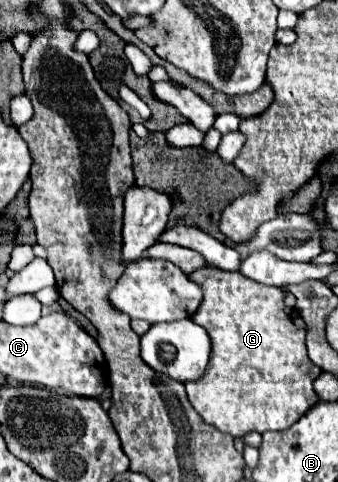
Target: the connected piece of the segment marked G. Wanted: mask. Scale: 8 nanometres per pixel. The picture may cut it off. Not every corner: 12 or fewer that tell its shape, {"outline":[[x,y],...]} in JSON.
{"outline":[[212,265],[192,407],[232,437],[320,401],[284,291]]}

